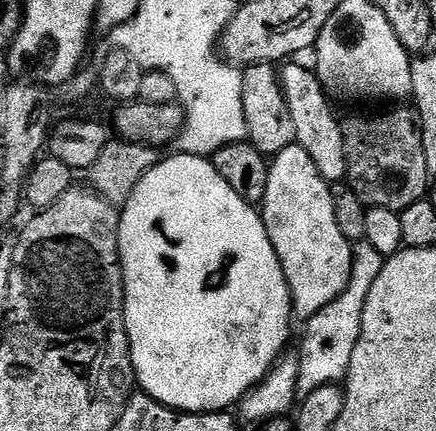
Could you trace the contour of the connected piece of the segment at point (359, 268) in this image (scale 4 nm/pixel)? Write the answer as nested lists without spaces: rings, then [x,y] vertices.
[[[365,241],[353,247],[353,267],[347,286],[327,308],[315,312],[315,316],[304,319],[305,331],[301,334],[301,350],[297,354],[299,360],[299,380],[297,393],[301,398],[311,396],[318,388],[344,383],[351,368],[351,356],[355,352],[355,344],[359,344],[359,336],[363,328],[363,304],[367,304],[367,292],[371,292],[371,284],[375,284],[375,276],[379,276],[385,267],[385,257],[371,244]]]

